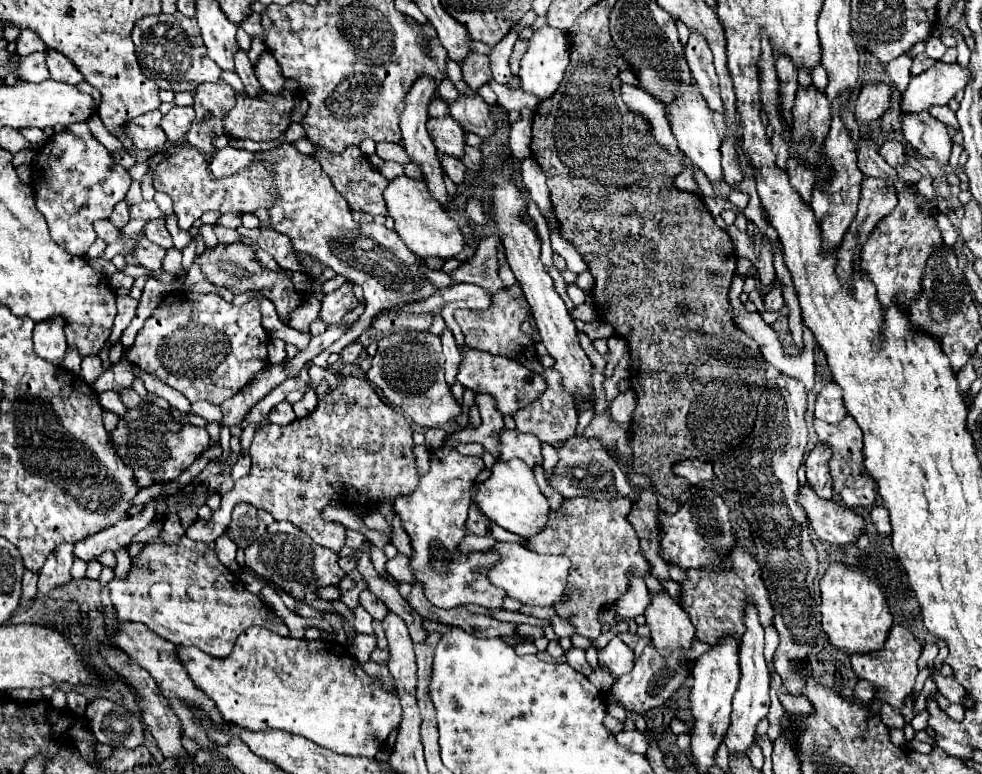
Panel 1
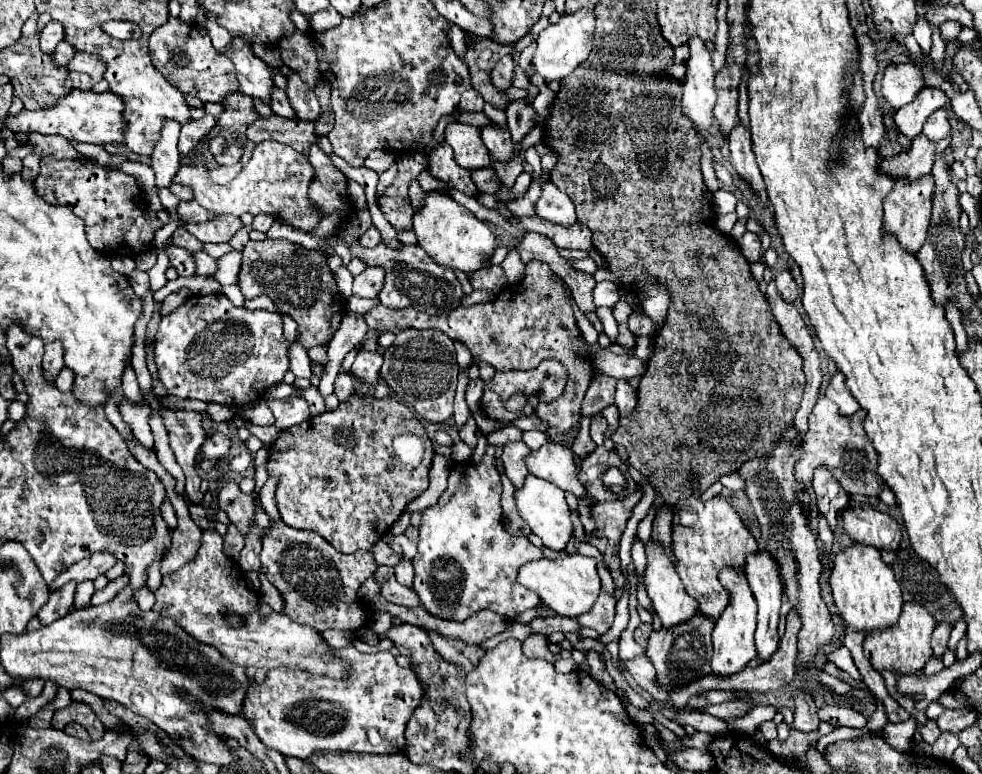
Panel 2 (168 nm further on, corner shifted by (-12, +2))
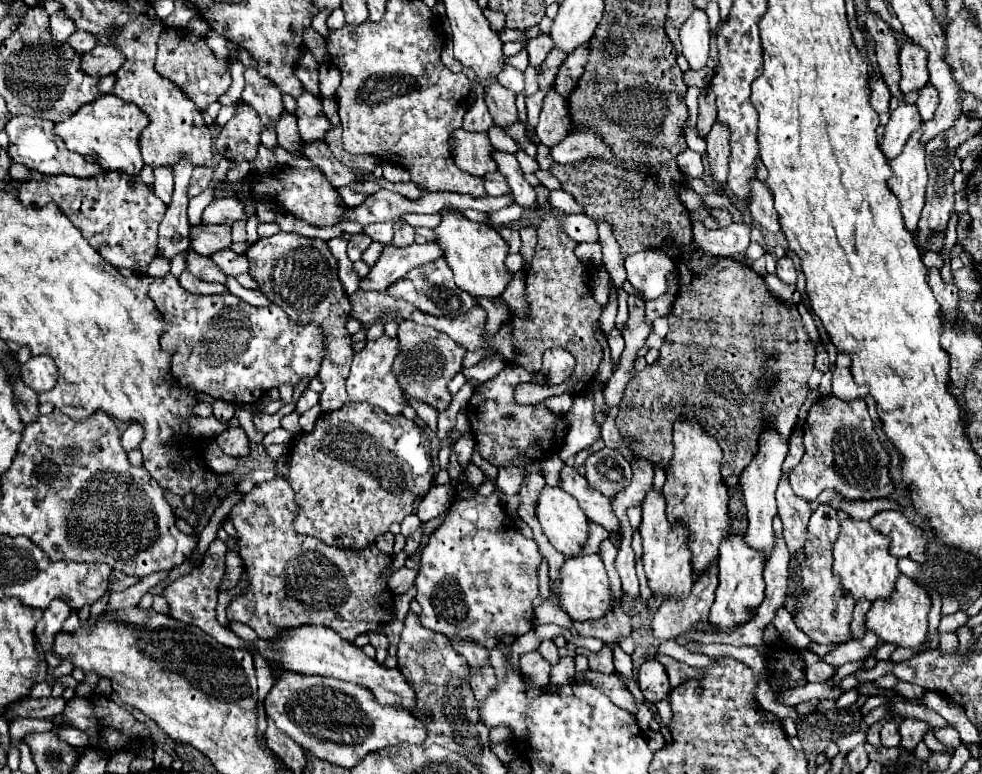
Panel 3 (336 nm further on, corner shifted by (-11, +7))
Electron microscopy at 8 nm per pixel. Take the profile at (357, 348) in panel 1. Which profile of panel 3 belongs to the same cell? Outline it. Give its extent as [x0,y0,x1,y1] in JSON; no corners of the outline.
[346,335,404,415]

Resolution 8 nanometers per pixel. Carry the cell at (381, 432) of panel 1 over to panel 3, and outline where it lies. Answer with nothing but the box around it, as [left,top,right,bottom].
[288,401,434,549]

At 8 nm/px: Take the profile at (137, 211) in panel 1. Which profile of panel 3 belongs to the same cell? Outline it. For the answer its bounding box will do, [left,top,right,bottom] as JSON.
[202,197,246,225]

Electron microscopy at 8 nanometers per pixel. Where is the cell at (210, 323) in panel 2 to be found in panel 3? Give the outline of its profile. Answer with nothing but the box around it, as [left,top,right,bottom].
[150,275,324,405]

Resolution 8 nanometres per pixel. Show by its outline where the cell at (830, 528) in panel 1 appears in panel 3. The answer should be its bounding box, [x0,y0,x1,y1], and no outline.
[870,511,926,563]

